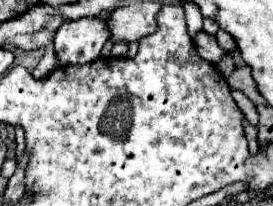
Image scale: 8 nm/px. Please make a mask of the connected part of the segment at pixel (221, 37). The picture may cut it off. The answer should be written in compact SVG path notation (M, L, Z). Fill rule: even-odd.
M219 29L219 31L217 31L215 39L217 39L219 47L223 47L223 49L225 49L225 51L229 51L229 53L231 53L231 51L235 51L235 47L237 47L237 45L235 45L235 39L233 39L227 31L223 31L223 29Z

